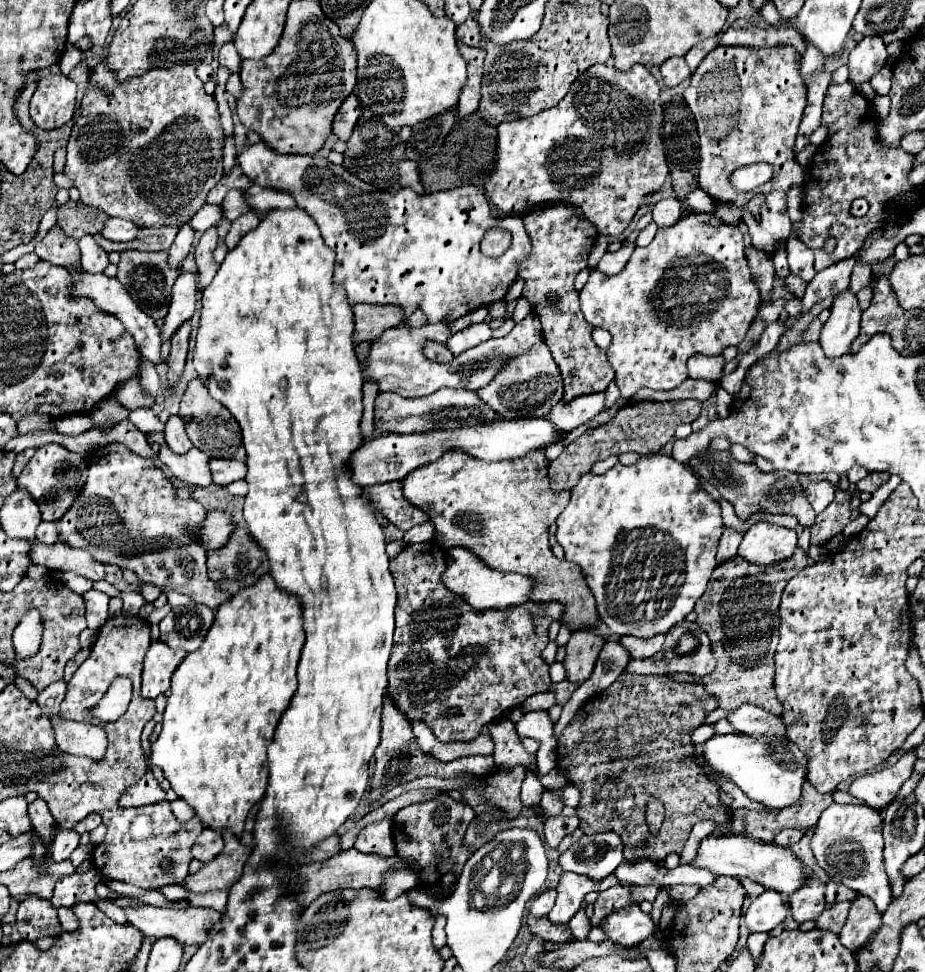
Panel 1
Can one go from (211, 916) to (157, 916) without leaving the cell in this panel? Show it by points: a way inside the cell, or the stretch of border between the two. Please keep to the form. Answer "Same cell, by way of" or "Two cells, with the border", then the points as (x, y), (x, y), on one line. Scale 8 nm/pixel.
Same cell, by way of (183, 922)

